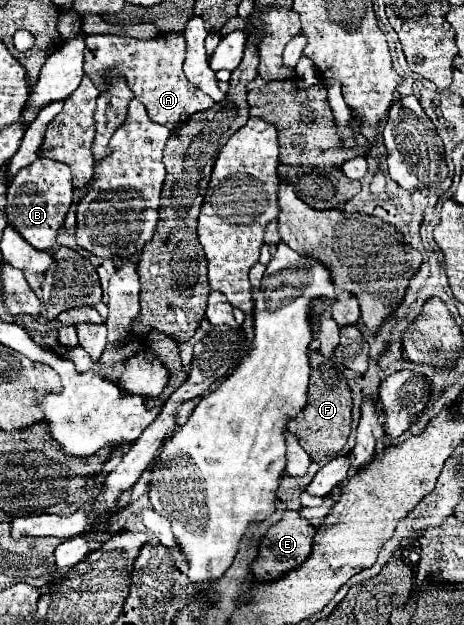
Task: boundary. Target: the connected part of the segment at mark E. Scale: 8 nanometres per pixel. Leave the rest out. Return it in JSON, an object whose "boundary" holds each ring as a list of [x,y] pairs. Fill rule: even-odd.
{"boundary":[[[285,511],[283,519],[269,527],[269,533],[261,539],[257,559],[251,563],[251,573],[257,581],[273,581],[279,579],[283,573],[299,567],[303,559],[311,553],[311,537],[315,533],[315,527],[303,519],[297,511]]]}

